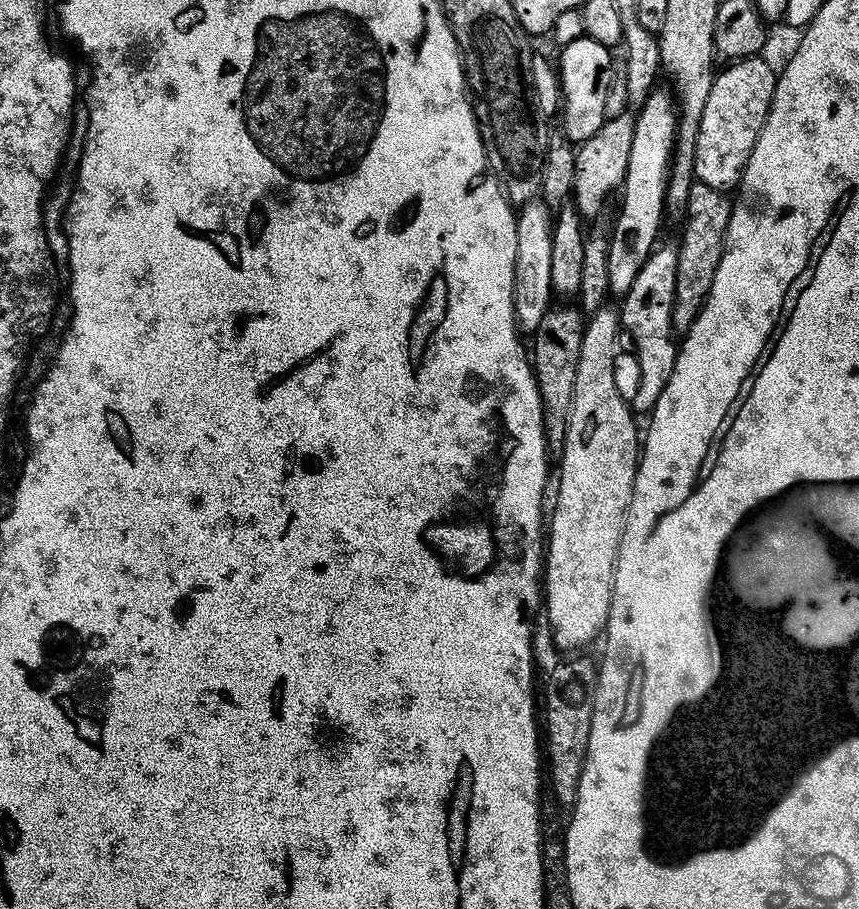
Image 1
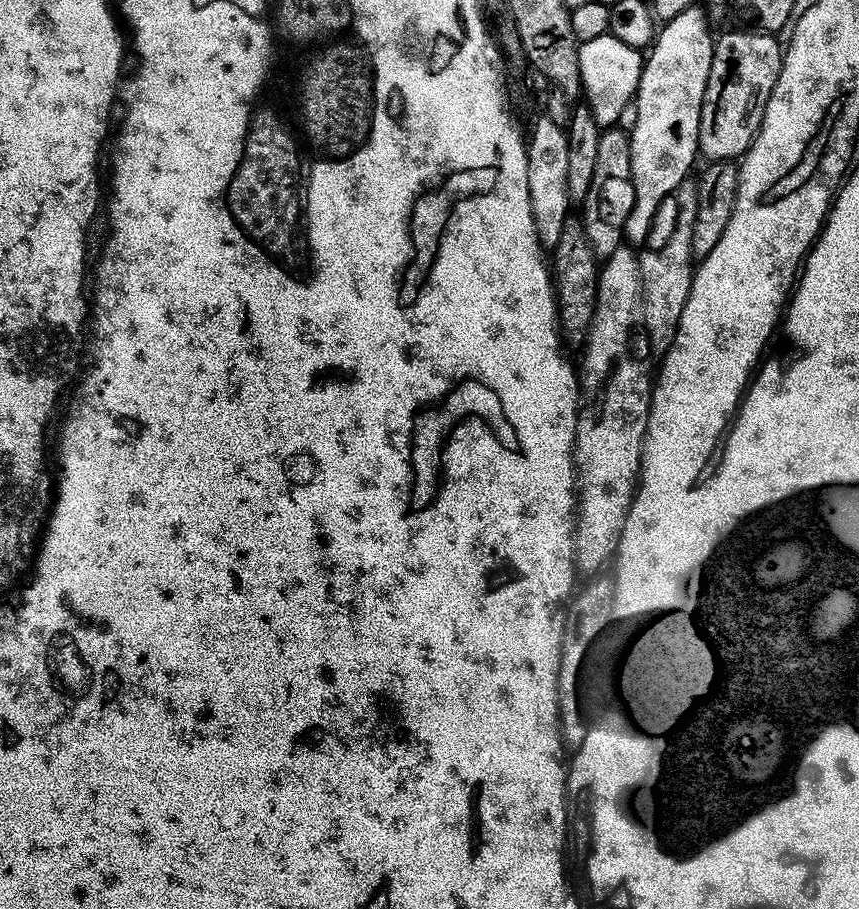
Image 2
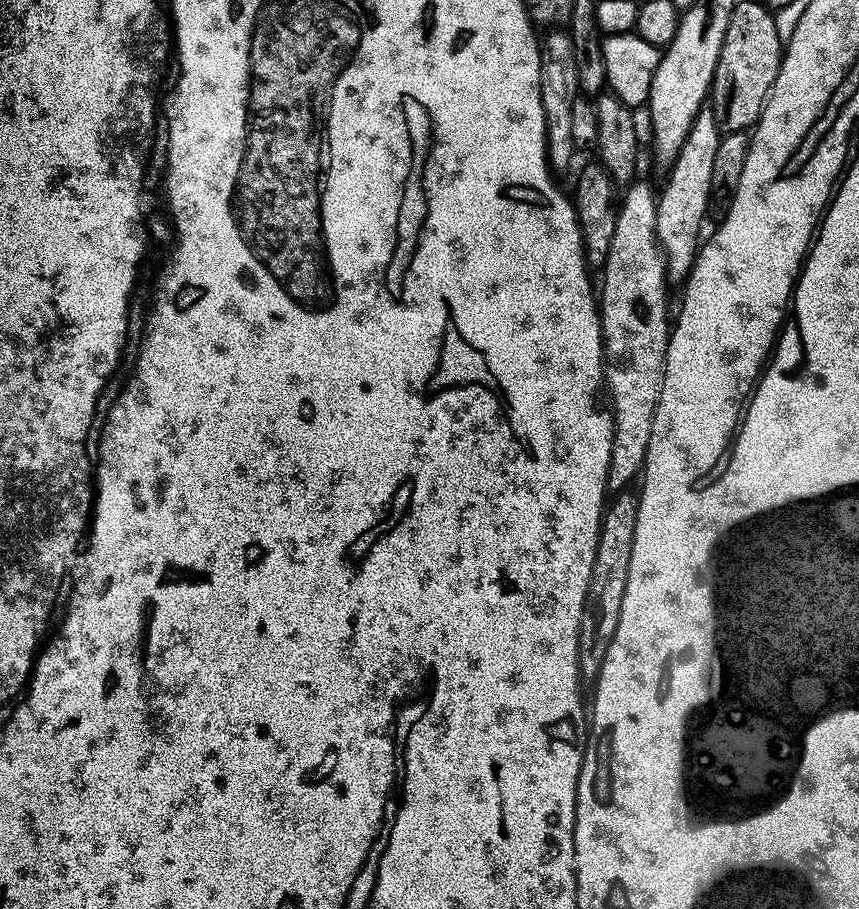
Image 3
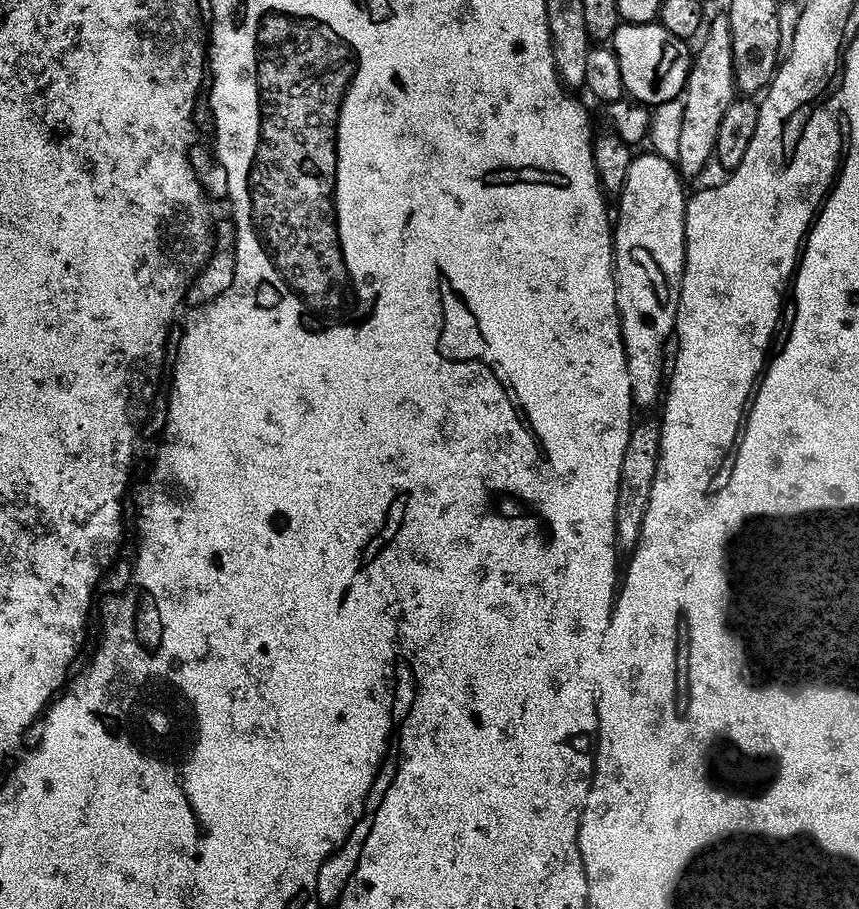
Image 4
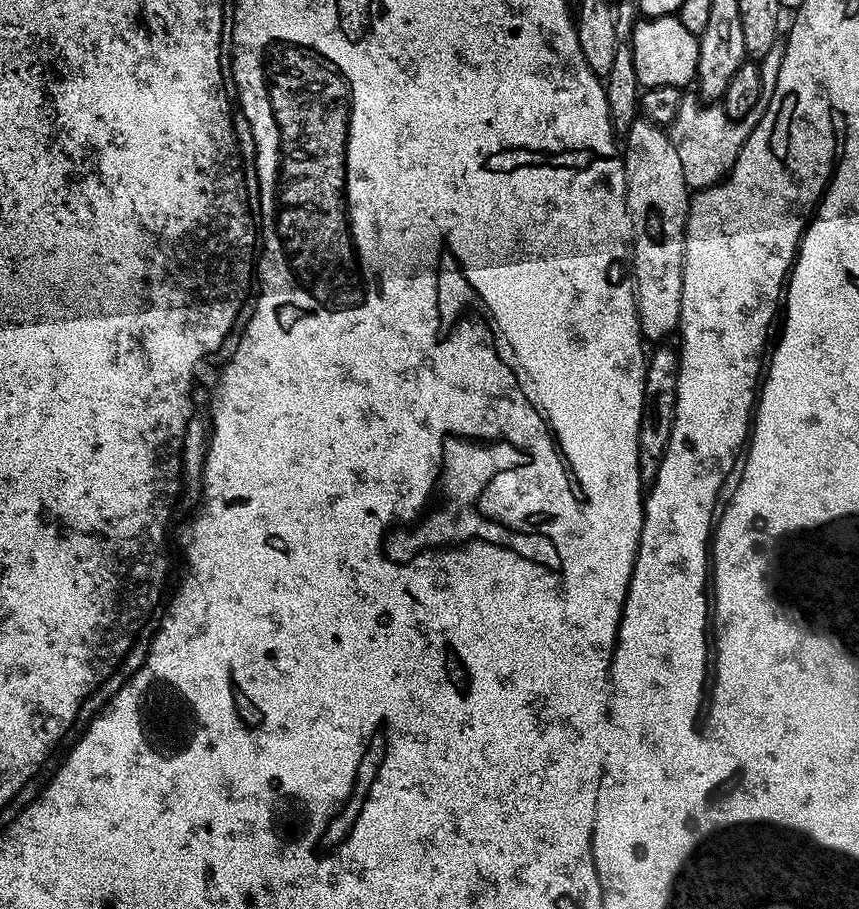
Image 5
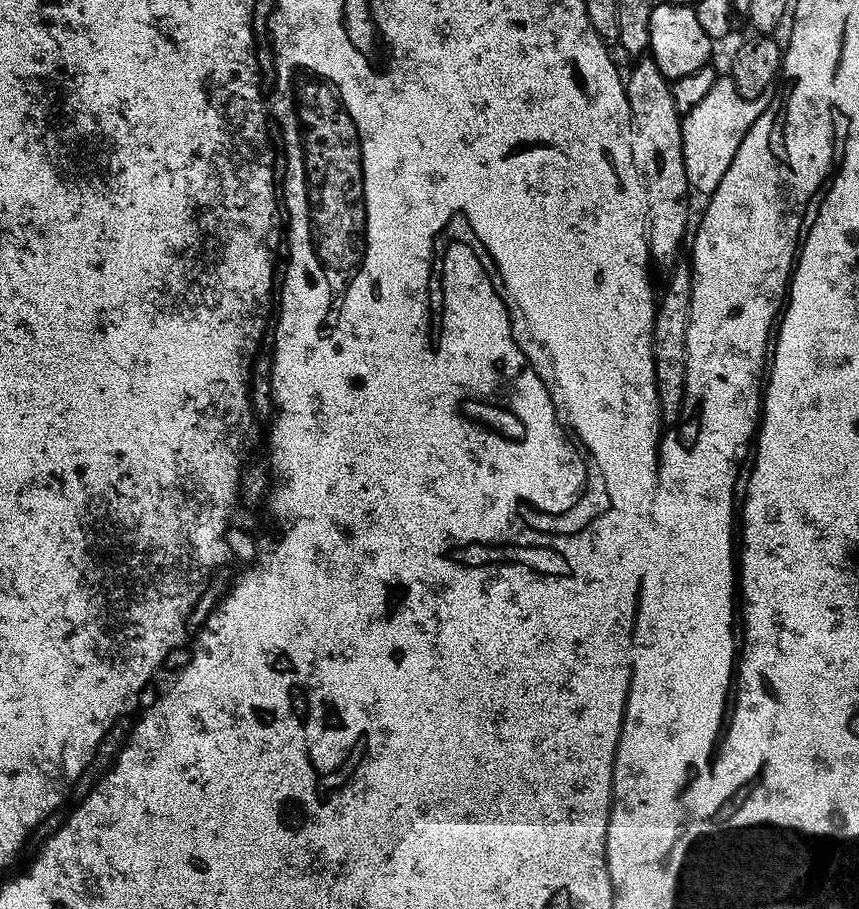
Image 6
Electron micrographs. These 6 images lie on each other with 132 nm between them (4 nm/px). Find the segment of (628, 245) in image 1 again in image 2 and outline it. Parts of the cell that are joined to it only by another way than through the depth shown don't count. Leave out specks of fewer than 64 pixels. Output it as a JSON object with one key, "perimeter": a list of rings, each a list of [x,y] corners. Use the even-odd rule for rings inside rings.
{"perimeter":[[[687,8],[678,18],[663,21],[644,61],[635,98],[638,118],[629,142],[634,206],[623,229],[627,243],[632,246],[647,238],[660,203],[689,179],[688,171],[698,160],[700,115],[714,47],[714,32],[708,29],[709,13],[700,8]]]}

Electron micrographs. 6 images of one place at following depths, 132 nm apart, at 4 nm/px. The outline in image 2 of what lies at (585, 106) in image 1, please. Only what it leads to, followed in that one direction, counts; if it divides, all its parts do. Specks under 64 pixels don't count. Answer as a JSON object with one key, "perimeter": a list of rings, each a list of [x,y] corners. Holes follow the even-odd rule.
{"perimeter":[[[610,34],[590,38],[579,45],[578,66],[582,96],[593,120],[601,129],[611,129],[618,125],[619,116],[626,104],[635,101],[644,61],[641,49],[626,46],[626,42],[618,42],[618,38]]]}

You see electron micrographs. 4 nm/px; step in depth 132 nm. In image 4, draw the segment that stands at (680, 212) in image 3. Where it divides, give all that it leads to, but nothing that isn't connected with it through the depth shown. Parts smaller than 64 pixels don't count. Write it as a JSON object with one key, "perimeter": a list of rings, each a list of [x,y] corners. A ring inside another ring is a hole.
{"perimeter":[[[720,14],[707,21],[699,44],[700,49],[695,49],[692,69],[682,93],[682,127],[678,134],[678,158],[674,161],[684,178],[698,175],[707,166],[708,160],[710,164],[718,142],[718,126],[726,115],[726,106],[730,106],[730,102],[738,96],[734,78],[734,42],[730,42],[727,15]]]}

